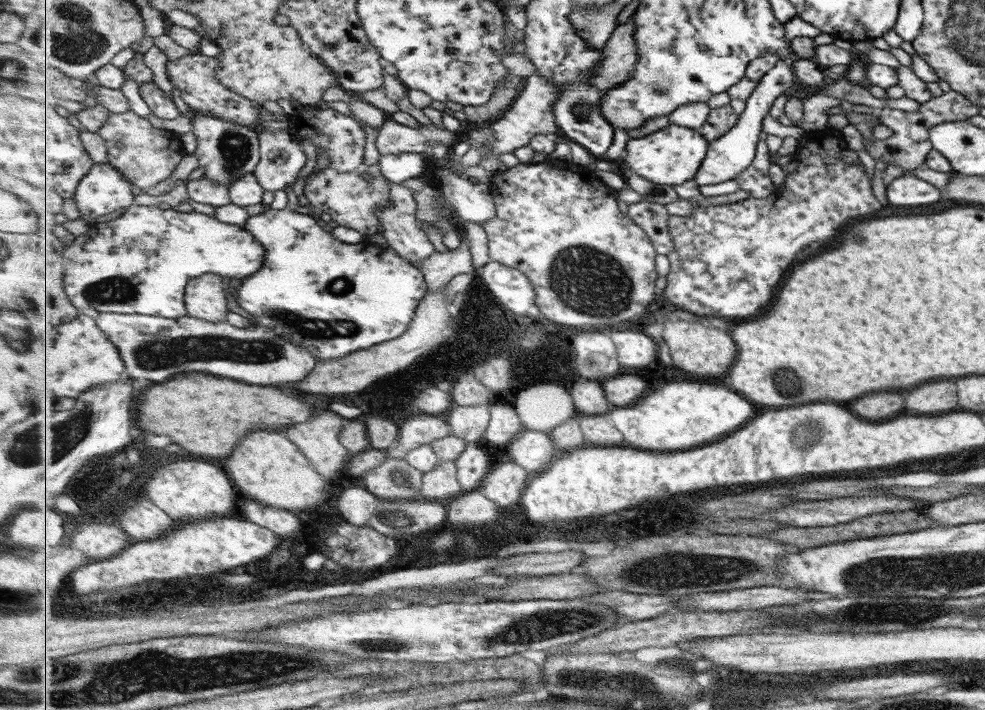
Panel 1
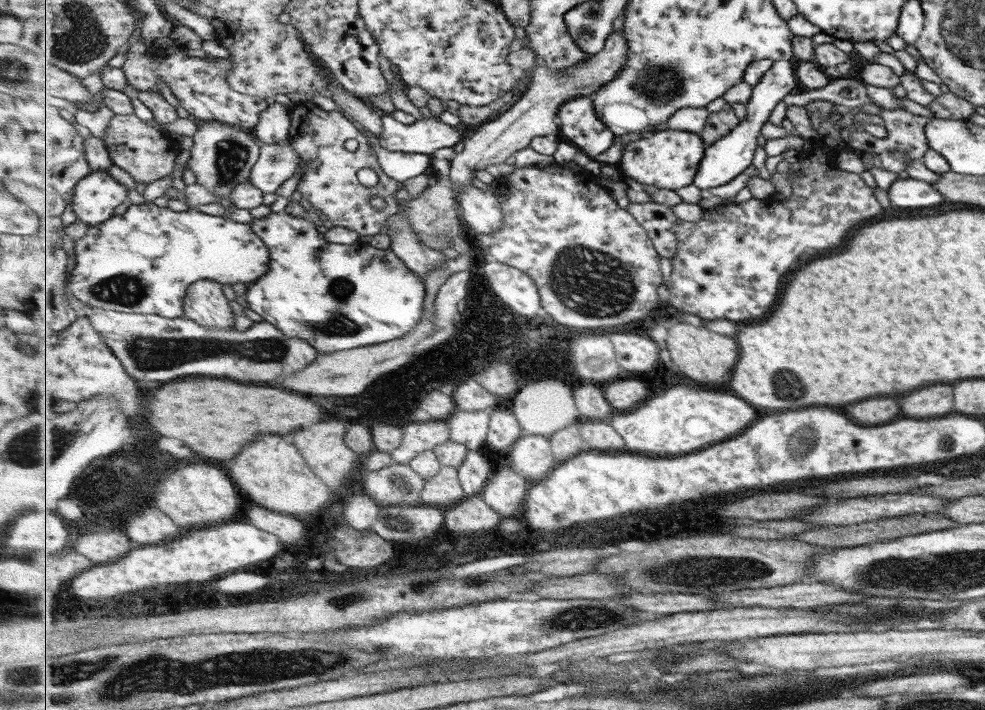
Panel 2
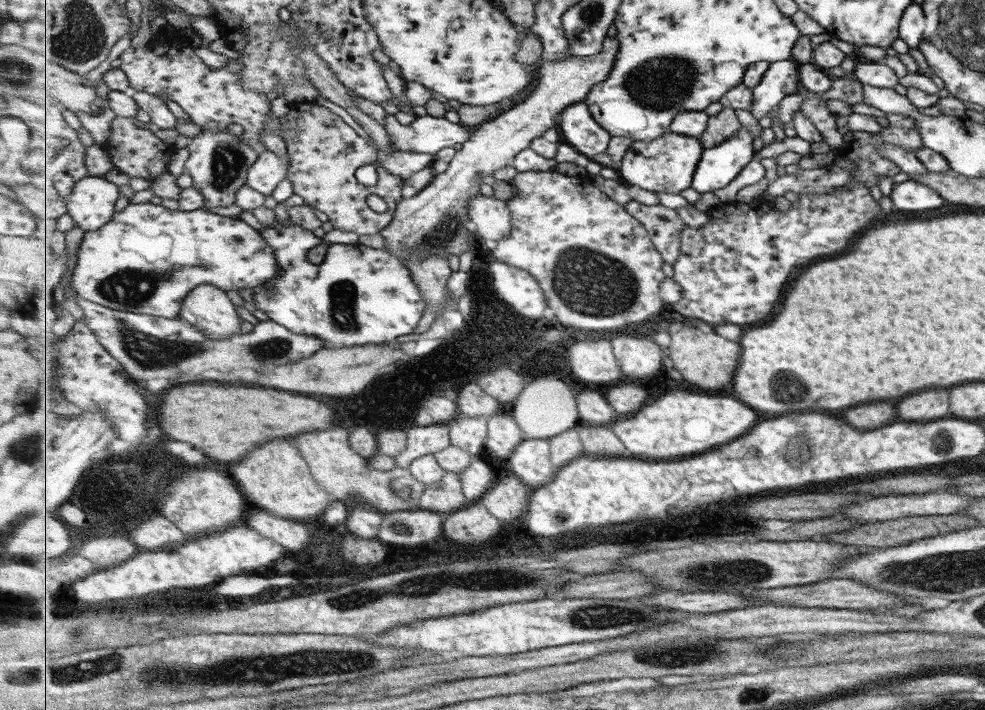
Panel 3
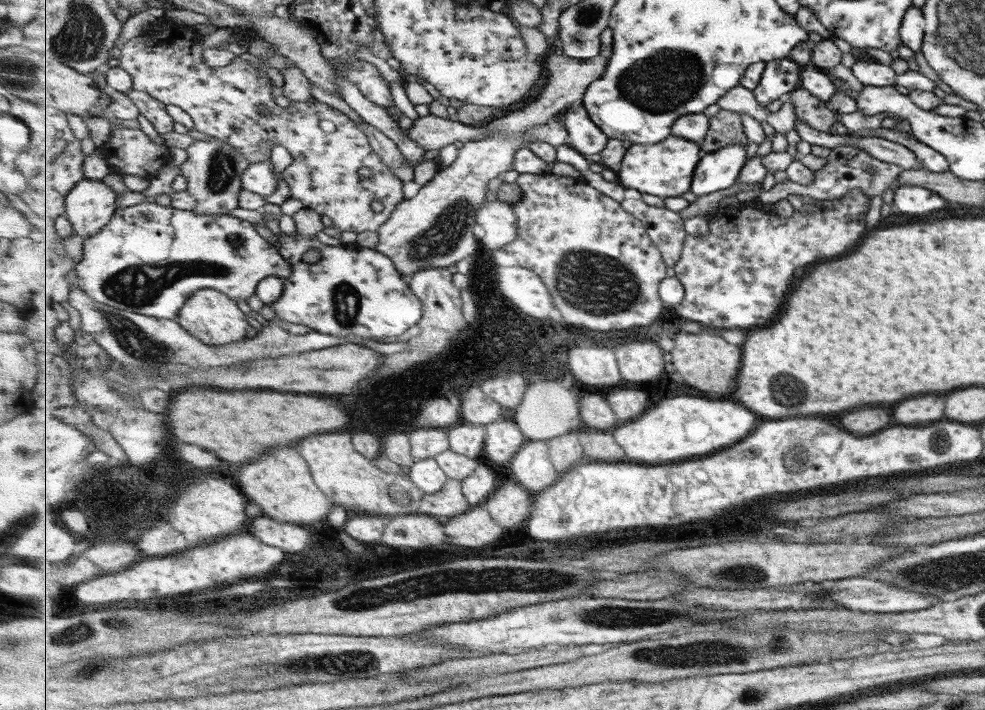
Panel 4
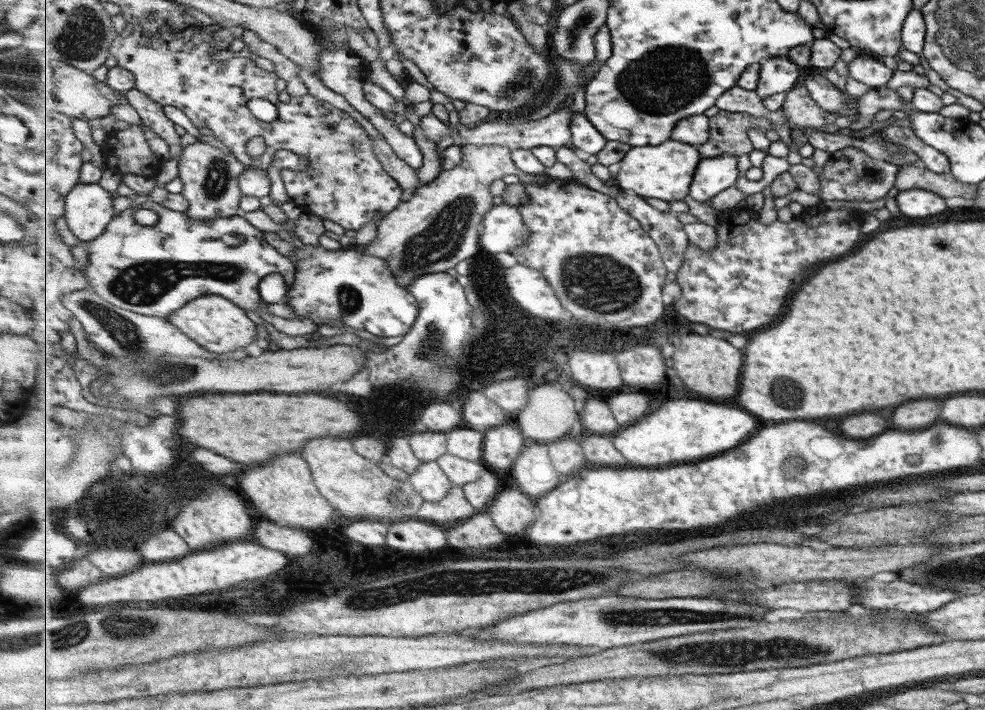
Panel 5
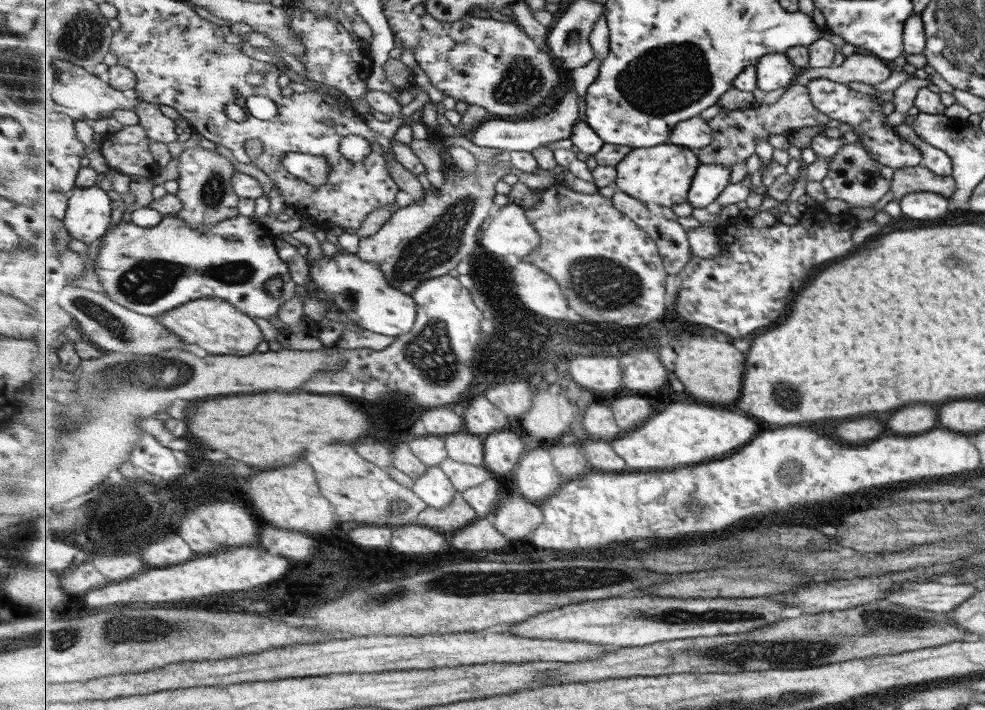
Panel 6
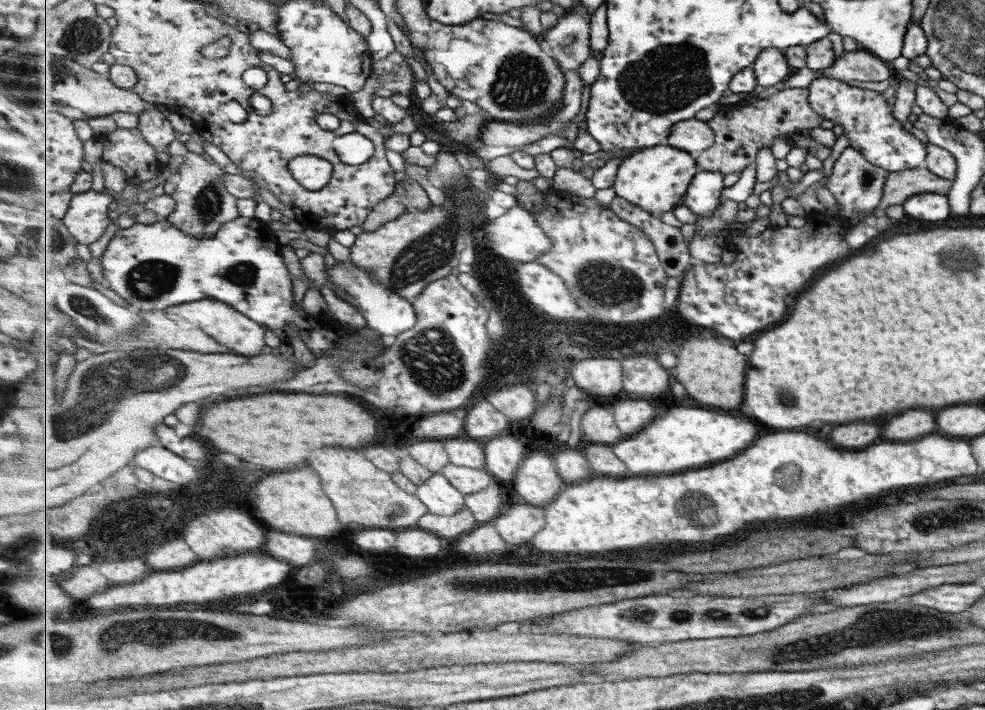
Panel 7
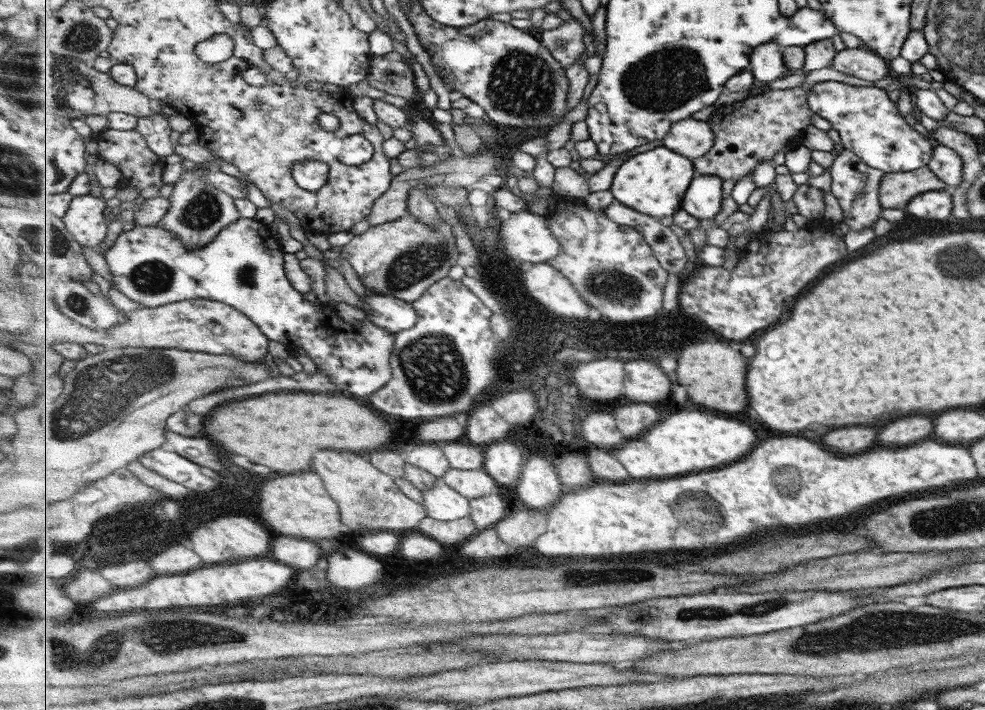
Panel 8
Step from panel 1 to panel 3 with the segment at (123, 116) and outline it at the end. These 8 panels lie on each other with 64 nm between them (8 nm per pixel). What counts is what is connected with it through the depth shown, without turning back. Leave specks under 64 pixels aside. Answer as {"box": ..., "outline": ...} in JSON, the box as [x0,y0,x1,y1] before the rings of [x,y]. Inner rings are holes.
{"box":[102,116,176,181],"outline":[[[116,116],[113,119],[110,138],[102,147],[112,156],[114,166],[122,172],[131,177],[155,181],[156,178],[163,176],[168,171],[169,162],[171,162],[176,148],[167,144],[167,142],[163,142],[155,132],[139,128],[135,119],[136,117]]]}

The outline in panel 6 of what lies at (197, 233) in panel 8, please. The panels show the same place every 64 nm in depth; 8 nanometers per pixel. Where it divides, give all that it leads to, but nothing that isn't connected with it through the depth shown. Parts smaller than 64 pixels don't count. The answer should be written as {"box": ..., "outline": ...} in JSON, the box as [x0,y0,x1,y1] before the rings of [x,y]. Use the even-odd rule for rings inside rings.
{"box":[176,146,240,228],"outline":[[[203,146],[184,148],[177,169],[179,189],[176,195],[184,202],[183,210],[177,214],[191,228],[214,227],[214,224],[240,215],[240,196],[234,189],[234,176],[237,172],[231,160]]]}

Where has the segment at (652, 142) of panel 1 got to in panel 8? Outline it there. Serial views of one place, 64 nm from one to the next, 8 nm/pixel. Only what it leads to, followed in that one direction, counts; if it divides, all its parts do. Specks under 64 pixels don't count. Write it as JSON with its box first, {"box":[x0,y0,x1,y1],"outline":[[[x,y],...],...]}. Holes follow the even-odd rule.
{"box":[610,144,697,220],"outline":[[[662,144],[627,159],[616,172],[610,192],[617,201],[643,214],[668,220],[682,209],[688,188],[697,174],[694,161]]]}

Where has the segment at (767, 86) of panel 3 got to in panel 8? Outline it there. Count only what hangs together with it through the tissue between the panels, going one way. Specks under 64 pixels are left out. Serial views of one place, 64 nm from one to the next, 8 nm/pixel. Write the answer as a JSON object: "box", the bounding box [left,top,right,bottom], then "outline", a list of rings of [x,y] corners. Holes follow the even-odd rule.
{"box":[750,43,787,84],"outline":[[[767,43],[755,49],[750,68],[756,79],[767,84],[783,78],[787,74],[787,65],[784,63],[783,47],[779,43]]]}

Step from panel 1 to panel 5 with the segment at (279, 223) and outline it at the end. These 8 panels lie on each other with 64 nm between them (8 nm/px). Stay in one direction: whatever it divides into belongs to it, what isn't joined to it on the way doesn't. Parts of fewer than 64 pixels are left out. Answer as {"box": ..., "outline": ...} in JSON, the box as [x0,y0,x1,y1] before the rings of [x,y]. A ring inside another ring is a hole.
{"box":[285,244,421,338],"outline":[[[318,244],[304,245],[302,249],[295,248],[294,260],[297,260],[298,269],[295,282],[287,291],[285,302],[294,309],[297,317],[307,316],[317,326],[319,324],[349,326],[357,330],[366,330],[379,337],[387,336],[387,338],[406,335],[418,322],[421,311],[419,301],[409,288],[398,283],[386,258],[370,255],[363,247],[326,250]]]}

